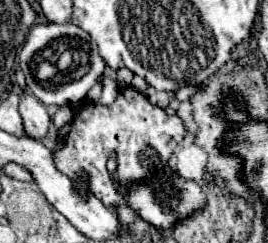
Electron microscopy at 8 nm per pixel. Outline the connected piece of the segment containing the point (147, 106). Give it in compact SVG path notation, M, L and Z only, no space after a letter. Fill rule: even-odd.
M123 87L113 105L87 103L73 115L71 123L65 143L53 153L57 171L73 179L85 169L85 173L89 173L89 189L93 189L93 195L109 209L117 209L125 203L121 189L117 189L117 181L121 181L121 185L129 185L129 181L151 181L151 165L155 171L163 169L187 133L181 117L167 115L133 87ZM109 153L117 157L117 181L113 181L113 173L107 171Z

